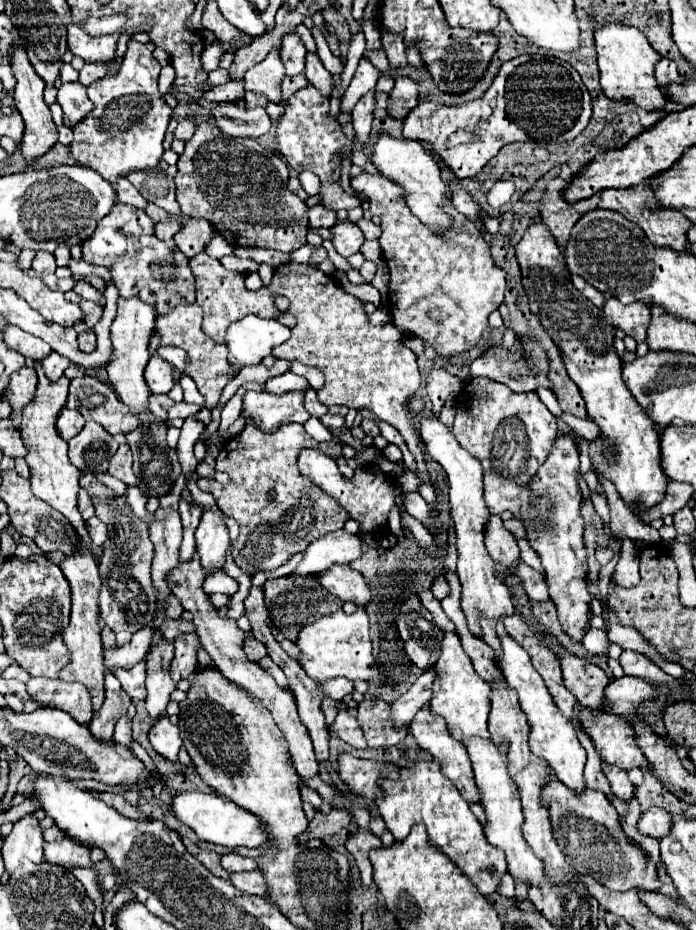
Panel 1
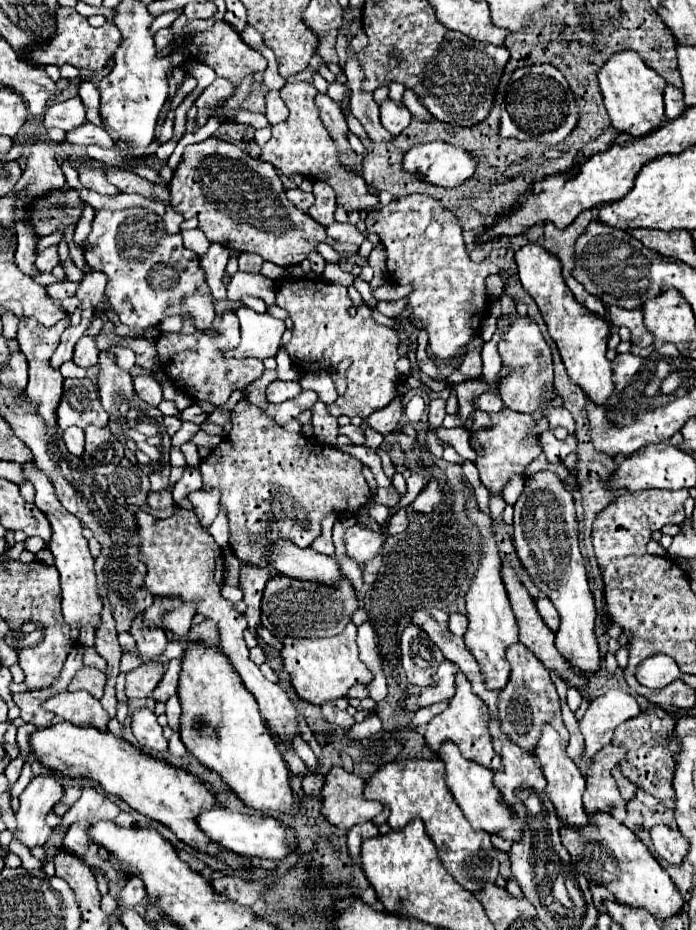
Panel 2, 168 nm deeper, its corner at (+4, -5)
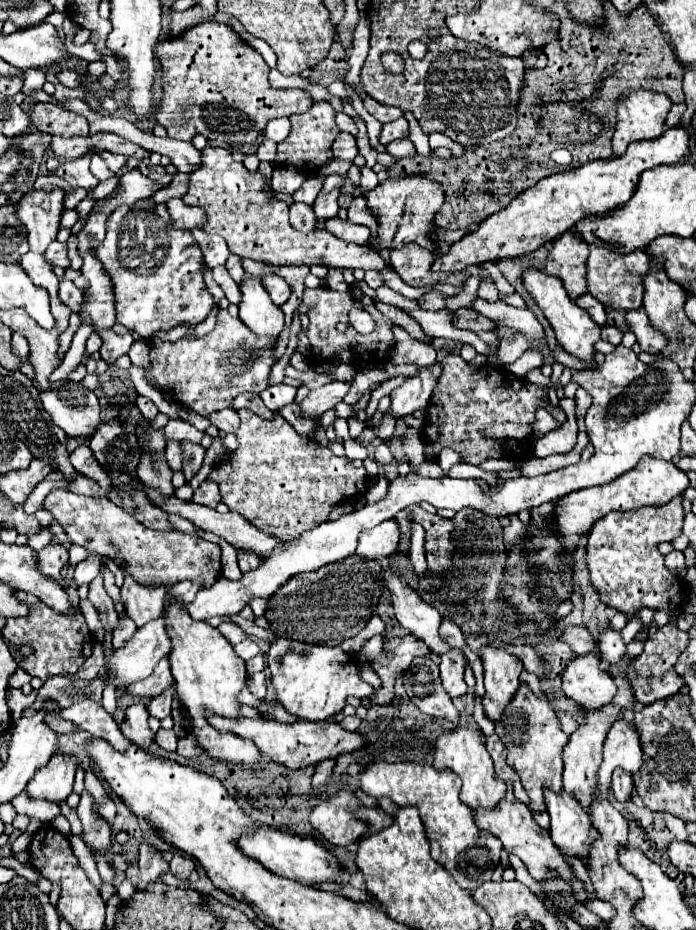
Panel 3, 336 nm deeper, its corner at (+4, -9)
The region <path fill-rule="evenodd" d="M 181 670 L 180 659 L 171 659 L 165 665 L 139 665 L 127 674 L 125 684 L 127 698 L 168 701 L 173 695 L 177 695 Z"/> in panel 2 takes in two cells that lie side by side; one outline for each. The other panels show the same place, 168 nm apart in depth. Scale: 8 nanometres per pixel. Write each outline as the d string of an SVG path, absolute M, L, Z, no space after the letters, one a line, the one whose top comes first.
M171 659L169 663L165 664L165 667L163 678L161 678L159 684L157 684L156 688L154 688L153 692L150 694L150 698L161 702L166 702L173 695L177 695L182 662L180 659Z
M139 665L131 670L126 677L125 693L127 698L149 700L150 694L163 678L165 669L165 665Z

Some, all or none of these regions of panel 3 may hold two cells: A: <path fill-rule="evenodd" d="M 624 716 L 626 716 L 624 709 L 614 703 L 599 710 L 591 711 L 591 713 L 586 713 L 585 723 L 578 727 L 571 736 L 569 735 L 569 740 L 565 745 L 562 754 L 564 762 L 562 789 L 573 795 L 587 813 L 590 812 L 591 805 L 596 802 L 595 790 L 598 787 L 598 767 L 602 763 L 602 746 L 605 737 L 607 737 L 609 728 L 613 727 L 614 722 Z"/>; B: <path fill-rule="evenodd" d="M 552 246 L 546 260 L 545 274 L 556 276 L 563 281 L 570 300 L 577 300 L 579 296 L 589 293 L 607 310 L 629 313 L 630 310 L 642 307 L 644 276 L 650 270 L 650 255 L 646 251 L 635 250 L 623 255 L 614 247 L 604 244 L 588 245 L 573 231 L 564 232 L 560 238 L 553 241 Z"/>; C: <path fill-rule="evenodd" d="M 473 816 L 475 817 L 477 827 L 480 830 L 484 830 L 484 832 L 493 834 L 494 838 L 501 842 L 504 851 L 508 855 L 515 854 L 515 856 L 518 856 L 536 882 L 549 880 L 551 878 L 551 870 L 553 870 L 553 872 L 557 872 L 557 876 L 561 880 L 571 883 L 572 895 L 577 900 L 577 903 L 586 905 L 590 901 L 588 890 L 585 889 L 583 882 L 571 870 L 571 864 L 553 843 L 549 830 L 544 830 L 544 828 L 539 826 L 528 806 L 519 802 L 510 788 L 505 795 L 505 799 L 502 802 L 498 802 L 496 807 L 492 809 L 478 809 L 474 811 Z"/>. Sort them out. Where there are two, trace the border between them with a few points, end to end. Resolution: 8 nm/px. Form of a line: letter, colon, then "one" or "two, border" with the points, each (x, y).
A: one
B: two, border (590, 245), (585, 263), (585, 281), (588, 292)
C: one

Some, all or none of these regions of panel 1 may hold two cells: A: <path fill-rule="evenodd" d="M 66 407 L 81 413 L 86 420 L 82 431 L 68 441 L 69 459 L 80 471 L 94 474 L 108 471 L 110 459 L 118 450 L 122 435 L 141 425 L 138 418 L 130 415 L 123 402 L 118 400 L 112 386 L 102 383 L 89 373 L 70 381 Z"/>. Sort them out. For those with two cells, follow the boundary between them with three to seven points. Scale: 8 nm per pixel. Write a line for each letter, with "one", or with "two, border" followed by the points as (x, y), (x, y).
A: two, border (86, 420), (96, 420), (110, 434), (120, 437)

